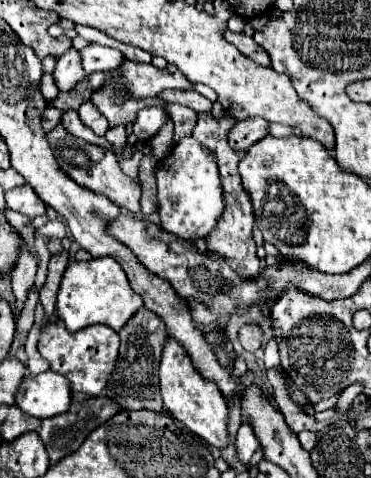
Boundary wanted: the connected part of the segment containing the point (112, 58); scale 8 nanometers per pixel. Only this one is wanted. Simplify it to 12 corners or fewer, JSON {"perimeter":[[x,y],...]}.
{"perimeter":[[88,44],[82,48],[82,68],[114,70],[124,60],[118,50]]}

